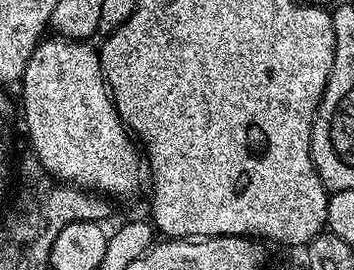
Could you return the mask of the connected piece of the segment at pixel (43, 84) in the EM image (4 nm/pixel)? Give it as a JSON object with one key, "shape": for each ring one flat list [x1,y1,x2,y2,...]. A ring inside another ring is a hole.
{"shape":[[59,36,45,37,37,44,22,79,24,126,28,129,31,153,53,178,109,199,128,198,140,186,140,174,136,169,139,166,141,169,142,154,112,103,97,47,90,45,87,41,73,41]]}

